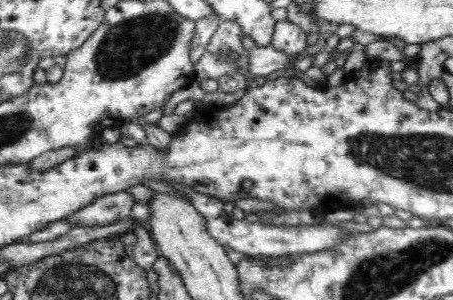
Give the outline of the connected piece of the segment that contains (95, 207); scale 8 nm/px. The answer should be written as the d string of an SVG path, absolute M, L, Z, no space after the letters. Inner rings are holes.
M125 191L109 193L94 198L83 208L66 216L70 228L109 227L128 218L135 205L133 197Z

